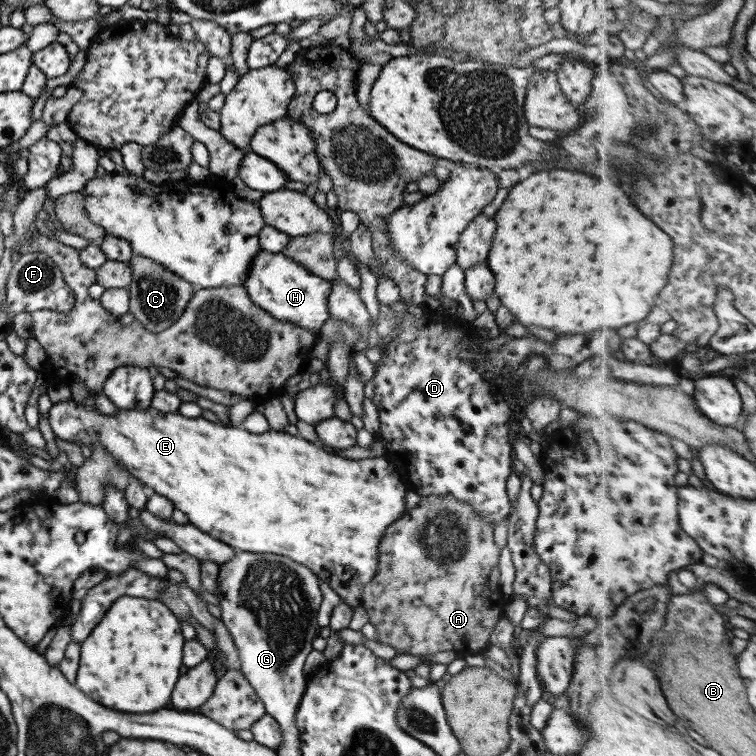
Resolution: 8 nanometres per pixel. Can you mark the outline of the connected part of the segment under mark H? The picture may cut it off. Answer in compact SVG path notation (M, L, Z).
M260 251L252 260L241 286L255 306L262 308L277 320L291 321L303 329L312 331L316 336L325 319L329 318L327 296L331 282L310 274L303 265L280 253Z

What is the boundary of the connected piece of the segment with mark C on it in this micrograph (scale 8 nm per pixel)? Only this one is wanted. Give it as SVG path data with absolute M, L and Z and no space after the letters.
M133 255L129 264L131 266L130 284L127 287L129 315L149 332L161 332L169 328L181 316L183 308L187 306L188 300L195 292L195 287L164 266L143 256Z

